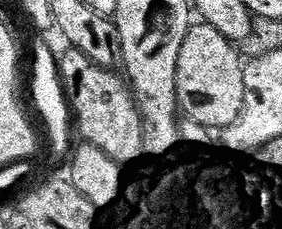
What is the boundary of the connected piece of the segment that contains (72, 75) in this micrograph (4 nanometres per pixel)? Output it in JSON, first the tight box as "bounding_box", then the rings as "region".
{"bounding_box":[57,48,144,168],"region":[[[73,48],[65,51],[67,54],[57,59],[58,75],[61,78],[62,87],[66,93],[66,100],[72,111],[72,122],[82,133],[81,141],[88,146],[100,148],[100,152],[104,152],[104,156],[108,156],[117,166],[129,168],[130,165],[141,163],[144,155],[144,132],[142,131],[142,117],[138,114],[138,103],[135,101],[133,93],[125,81],[121,77],[117,78],[114,70],[105,70],[100,64],[96,64],[92,60],[88,60],[88,56],[84,56],[84,52]]]}

